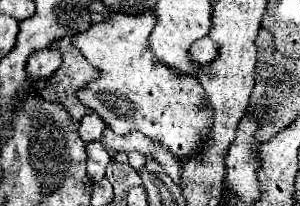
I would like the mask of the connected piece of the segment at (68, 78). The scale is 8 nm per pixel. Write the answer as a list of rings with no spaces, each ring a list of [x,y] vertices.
[[[70,37],[58,39],[56,43],[52,43],[54,49],[62,51],[64,63],[60,65],[60,69],[52,75],[52,81],[48,87],[42,90],[41,95],[46,101],[52,103],[62,103],[66,107],[66,111],[72,115],[72,119],[82,121],[82,117],[88,113],[88,107],[84,107],[76,93],[80,89],[84,89],[90,81],[100,77],[100,69],[92,67],[86,57],[72,45]]]

